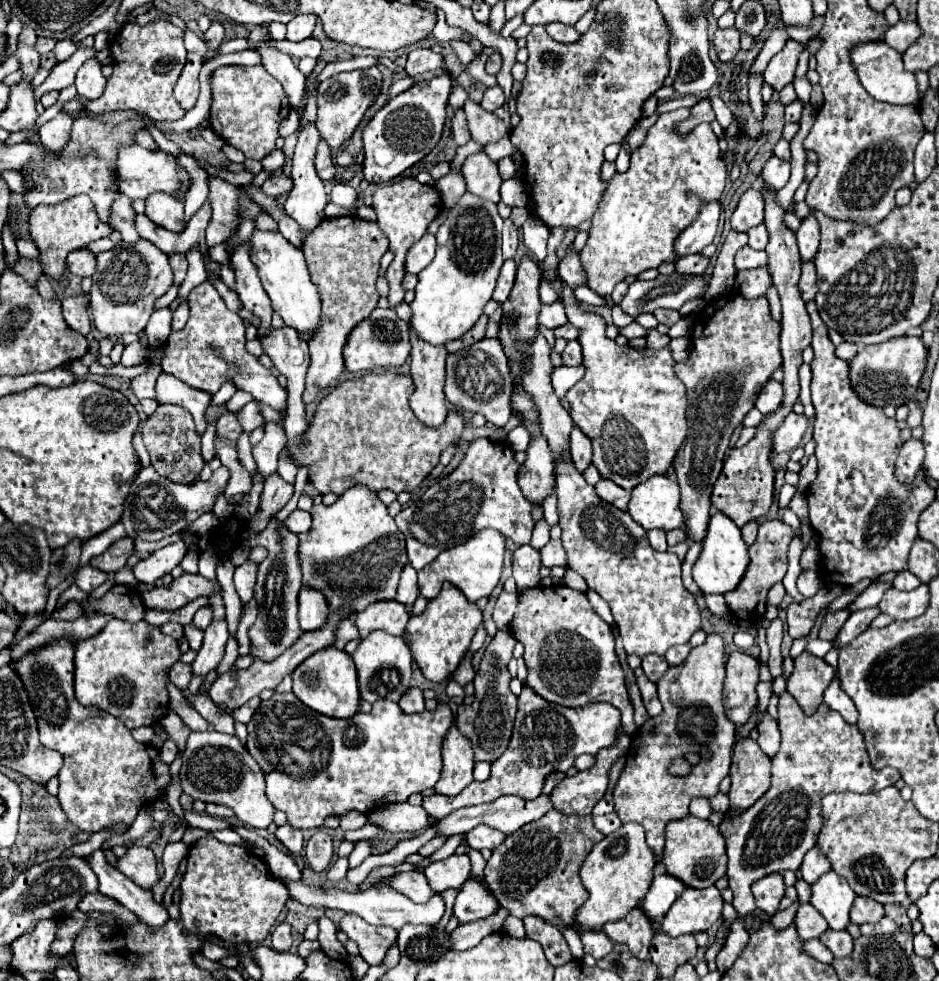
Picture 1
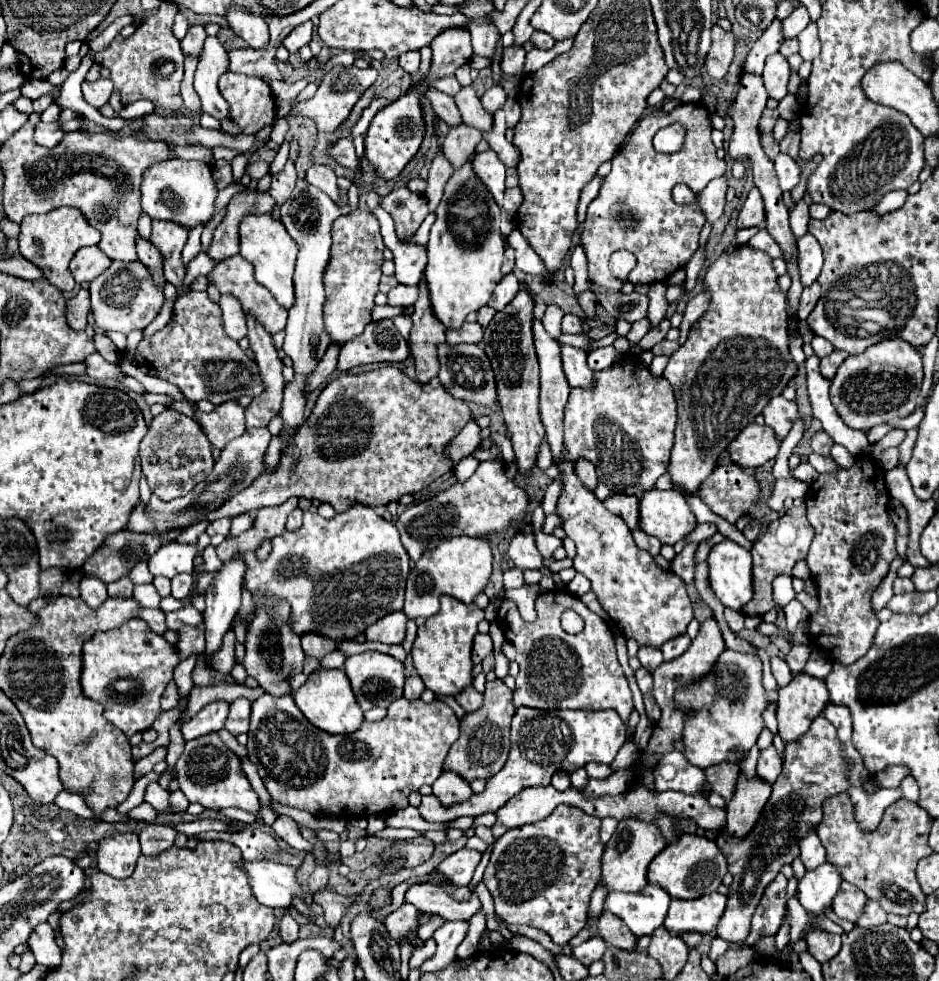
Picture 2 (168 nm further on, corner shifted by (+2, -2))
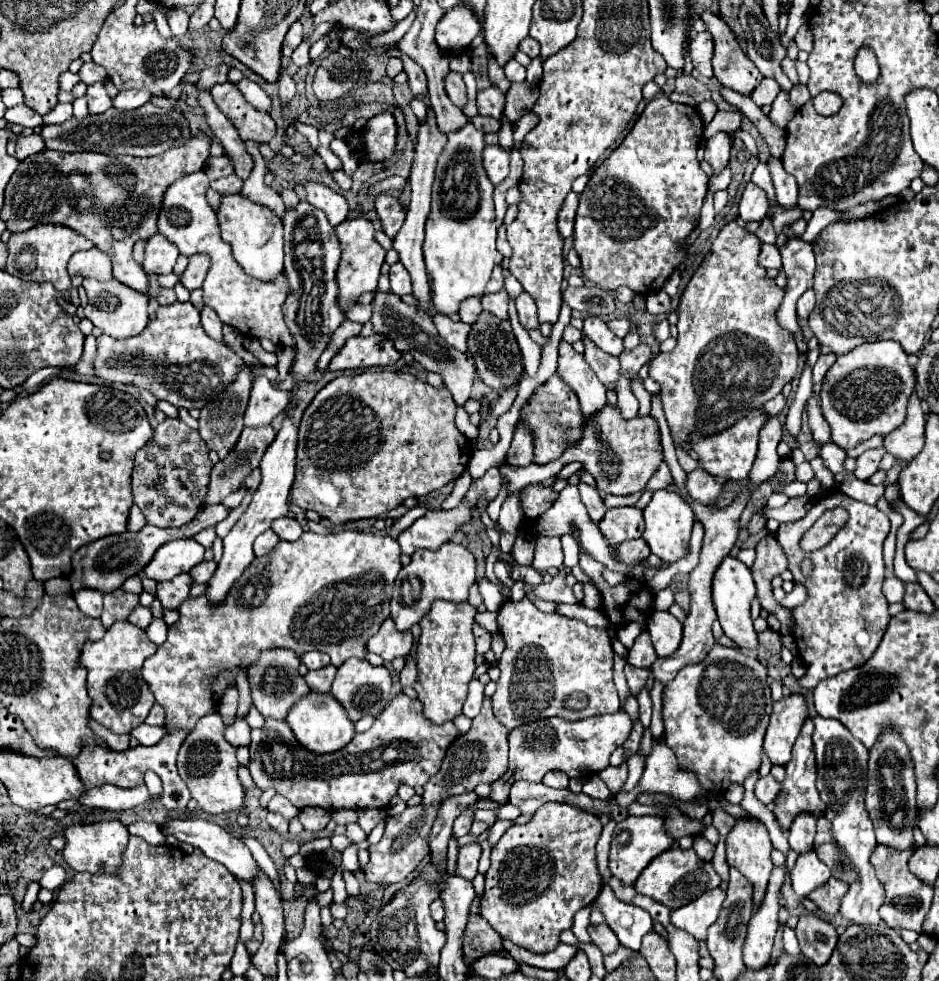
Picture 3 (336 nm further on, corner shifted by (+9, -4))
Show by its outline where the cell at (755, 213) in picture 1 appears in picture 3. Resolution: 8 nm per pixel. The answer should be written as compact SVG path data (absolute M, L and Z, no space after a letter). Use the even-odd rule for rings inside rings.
M752 182L746 184L740 198L740 220L742 222L758 222L768 214L768 198L766 194Z

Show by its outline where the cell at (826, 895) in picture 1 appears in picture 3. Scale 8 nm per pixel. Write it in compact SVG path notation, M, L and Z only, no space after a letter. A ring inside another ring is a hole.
M806 852L798 856L792 870L792 888L800 898L808 898L816 888L820 888L830 878L830 868L818 860L816 852Z

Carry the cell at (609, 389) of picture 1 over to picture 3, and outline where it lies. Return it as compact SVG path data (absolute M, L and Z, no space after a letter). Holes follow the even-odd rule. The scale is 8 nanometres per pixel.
M606 404L602 410L596 412L596 416L590 416L584 420L582 426L582 438L568 444L564 454L558 460L546 462L546 464L530 464L526 468L500 468L502 480L508 480L510 492L522 490L530 484L540 484L556 476L566 464L580 462L584 470L588 470L598 490L606 494L636 494L642 492L648 484L648 480L654 476L658 466L662 464L662 442L660 442L660 428L658 422L648 416L636 416L632 420L624 420L618 406ZM592 448L592 450L590 450ZM596 448L596 450L594 450Z

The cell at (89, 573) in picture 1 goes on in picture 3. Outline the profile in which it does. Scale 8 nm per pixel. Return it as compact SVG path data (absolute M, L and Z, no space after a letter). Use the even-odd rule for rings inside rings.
M80 588L74 594L74 600L78 604L78 608L92 618L100 618L102 614L102 592L96 592L94 588Z

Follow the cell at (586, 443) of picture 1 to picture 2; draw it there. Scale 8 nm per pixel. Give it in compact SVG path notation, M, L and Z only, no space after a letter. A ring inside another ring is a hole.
M581 460L581 462L577 462L575 464L575 474L579 476L579 480L583 482L583 486L587 486L587 490L595 490L597 488L597 474L595 474L595 466L591 464L591 462L585 462L585 460Z

